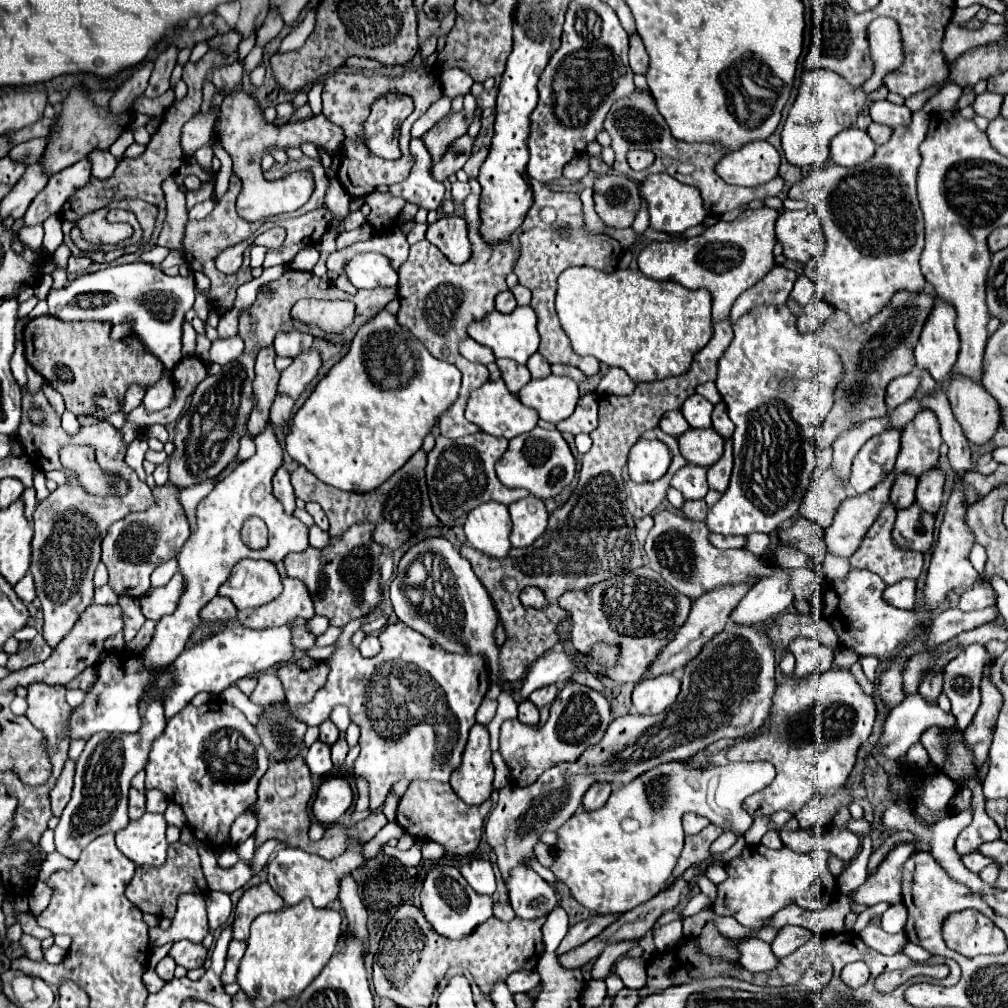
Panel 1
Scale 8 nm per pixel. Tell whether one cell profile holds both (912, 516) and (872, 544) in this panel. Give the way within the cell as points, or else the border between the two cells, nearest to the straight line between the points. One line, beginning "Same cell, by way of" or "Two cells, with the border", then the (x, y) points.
Two cells, with the border (897, 509), (897, 516), (892, 530), (893, 541), (902, 548), (910, 549), (917, 553), (921, 552), (923, 555)

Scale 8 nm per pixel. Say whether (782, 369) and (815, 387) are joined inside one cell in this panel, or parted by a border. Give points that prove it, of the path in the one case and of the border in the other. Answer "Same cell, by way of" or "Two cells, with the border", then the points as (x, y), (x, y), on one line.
Same cell, by way of (797, 381)

